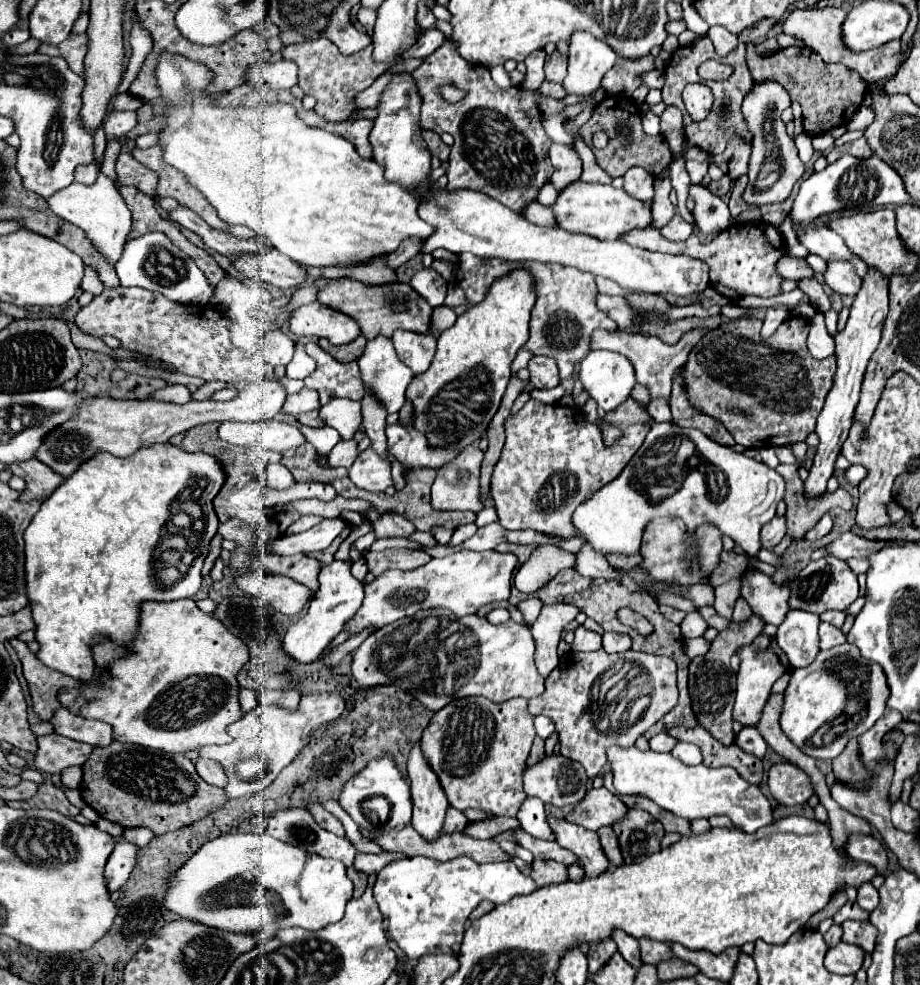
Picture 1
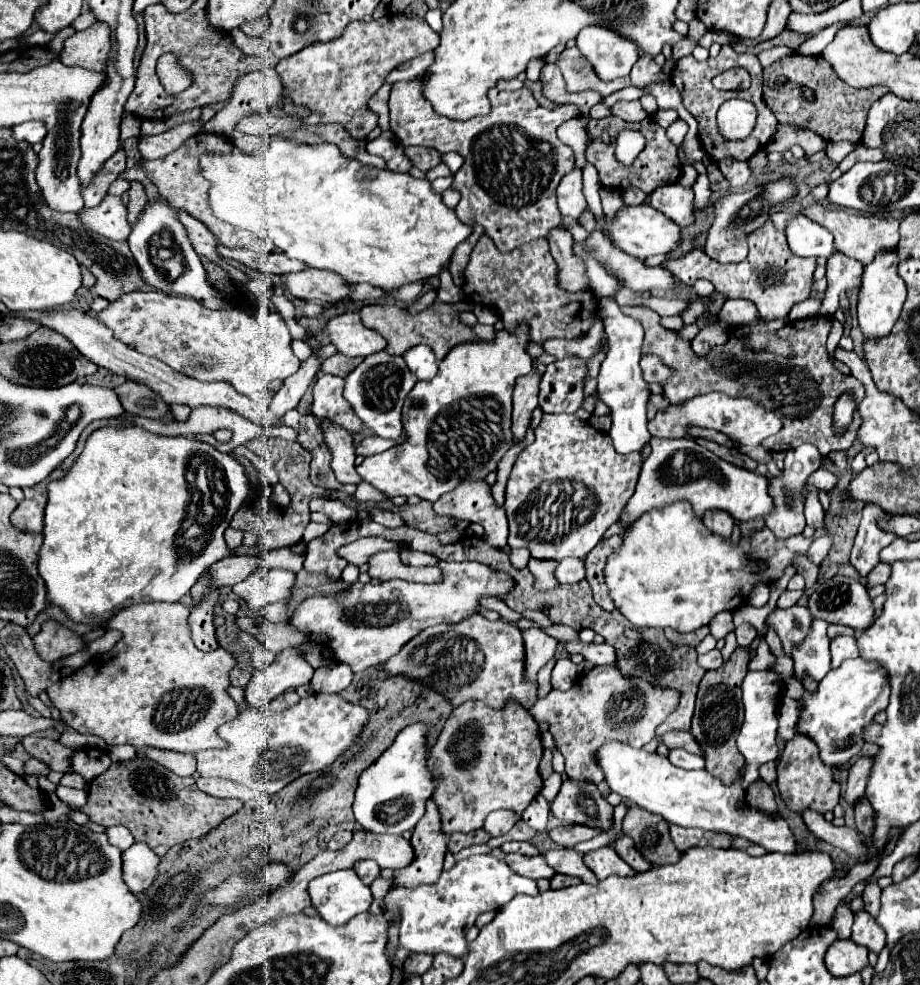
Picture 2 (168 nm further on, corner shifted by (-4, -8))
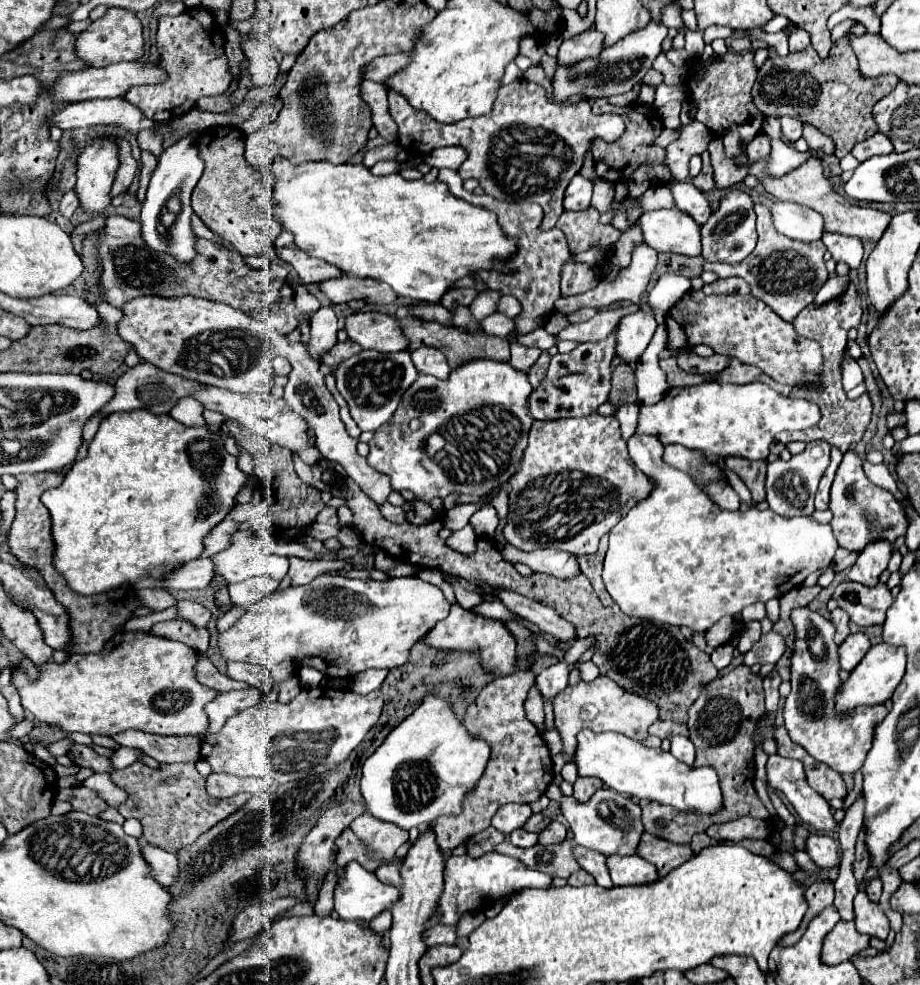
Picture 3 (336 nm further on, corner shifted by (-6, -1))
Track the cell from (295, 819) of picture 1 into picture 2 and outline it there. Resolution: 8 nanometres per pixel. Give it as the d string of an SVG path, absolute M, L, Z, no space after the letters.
M361 859L361 861L357 861L357 863L353 865L353 871L361 877L361 881L363 881L365 885L371 885L371 881L373 881L375 877L379 877L381 867L379 867L377 863L373 863L373 859Z

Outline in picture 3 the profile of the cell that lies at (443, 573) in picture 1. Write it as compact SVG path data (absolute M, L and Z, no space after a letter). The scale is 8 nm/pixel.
M321 574L305 586L287 586L283 590L275 590L275 592L267 594L265 598L261 598L259 602L247 606L245 614L227 632L219 634L219 648L221 648L221 656L225 658L225 662L247 662L247 664L271 668L271 666L277 666L277 664L289 660L293 664L293 670L299 670L301 666L313 666L317 670L323 670L323 674L327 674L329 678L351 678L351 676L357 676L359 672L365 672L371 668L391 670L391 668L403 666L409 660L409 652L411 652L413 644L417 640L421 640L437 622L447 618L447 614L449 614L449 602L445 600L443 592L437 586L427 584L417 576L413 576L413 578L389 578L385 582L377 582L377 580L353 580L353 578L347 578L341 574Z

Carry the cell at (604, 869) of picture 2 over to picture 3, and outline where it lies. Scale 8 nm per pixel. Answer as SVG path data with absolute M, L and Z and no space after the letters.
M607 856L607 866L615 886L651 884L659 878L657 868L641 856Z

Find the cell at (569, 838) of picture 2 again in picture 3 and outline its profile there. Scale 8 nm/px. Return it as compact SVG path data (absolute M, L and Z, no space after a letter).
M553 820L553 822L539 834L539 842L537 842L537 844L543 844L543 846L547 846L547 844L559 844L561 840L565 840L565 836L567 836L565 826L563 826L561 822Z

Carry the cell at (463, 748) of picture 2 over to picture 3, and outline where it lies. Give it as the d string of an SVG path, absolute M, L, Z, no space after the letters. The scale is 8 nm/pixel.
M513 672L509 676L497 678L489 686L481 690L477 700L467 708L463 724L473 736L481 736L491 746L491 760L483 778L479 780L475 792L465 802L465 810L461 816L441 816L435 822L435 840L443 854L449 854L453 848L465 844L473 834L491 826L491 818L495 812L509 802L531 804L539 796L545 794L547 786L553 782L553 762L551 754L547 752L545 740L541 738L539 730L527 720L523 702L527 692L535 682L535 674L527 672Z

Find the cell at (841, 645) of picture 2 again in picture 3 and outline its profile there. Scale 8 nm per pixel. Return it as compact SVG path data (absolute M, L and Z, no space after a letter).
M851 634L841 646L839 646L839 658L841 658L841 668L851 672L851 668L855 668L855 664L859 664L859 660L863 660L863 656L867 654L867 650L871 648L871 642L865 634Z

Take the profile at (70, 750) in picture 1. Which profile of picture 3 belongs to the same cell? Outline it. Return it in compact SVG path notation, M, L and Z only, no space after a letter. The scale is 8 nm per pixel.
M117 748L115 754L111 756L111 762L115 768L127 768L137 760L141 760L141 750L135 750L135 748Z

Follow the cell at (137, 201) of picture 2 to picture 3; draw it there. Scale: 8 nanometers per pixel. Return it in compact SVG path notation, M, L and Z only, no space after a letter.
M141 152L141 180L139 180L139 192L137 192L137 198L143 200L145 198L145 192L147 192L147 184L149 184L149 178L153 174L157 166L157 158L151 154L151 152Z

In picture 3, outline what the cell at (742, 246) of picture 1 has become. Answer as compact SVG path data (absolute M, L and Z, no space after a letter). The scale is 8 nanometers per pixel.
M755 204L755 214L757 214L757 246L747 256L747 260L739 264L709 264L705 262L705 270L713 270L719 274L719 278L729 278L729 276L739 276L747 280L751 286L751 296L763 300L767 306L771 306L783 320L793 322L795 316L809 306L815 300L815 294L819 288L827 282L829 272L825 268L825 244L819 240L815 244L803 244L801 240L791 240L787 236L781 236L775 232L773 222L771 222L771 212L765 204Z

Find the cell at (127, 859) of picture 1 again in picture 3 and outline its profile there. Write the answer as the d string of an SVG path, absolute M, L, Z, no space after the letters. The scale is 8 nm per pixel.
M143 842L143 856L149 862L153 876L159 884L163 884L165 888L171 888L171 884L177 880L179 868L177 868L177 858L171 852L165 852L157 846L151 846L147 842Z

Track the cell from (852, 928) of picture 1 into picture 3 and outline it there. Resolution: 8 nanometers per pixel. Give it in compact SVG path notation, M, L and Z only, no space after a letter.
M859 890L855 896L855 926L861 934L877 936L881 940L885 940L889 934L887 916L879 908L879 904L875 904L867 898L867 894L863 890Z

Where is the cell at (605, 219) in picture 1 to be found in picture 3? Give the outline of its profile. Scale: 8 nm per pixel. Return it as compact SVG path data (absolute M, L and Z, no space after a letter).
M677 208L647 212L639 220L645 244L657 252L675 252L683 256L701 254L701 226L687 214Z

